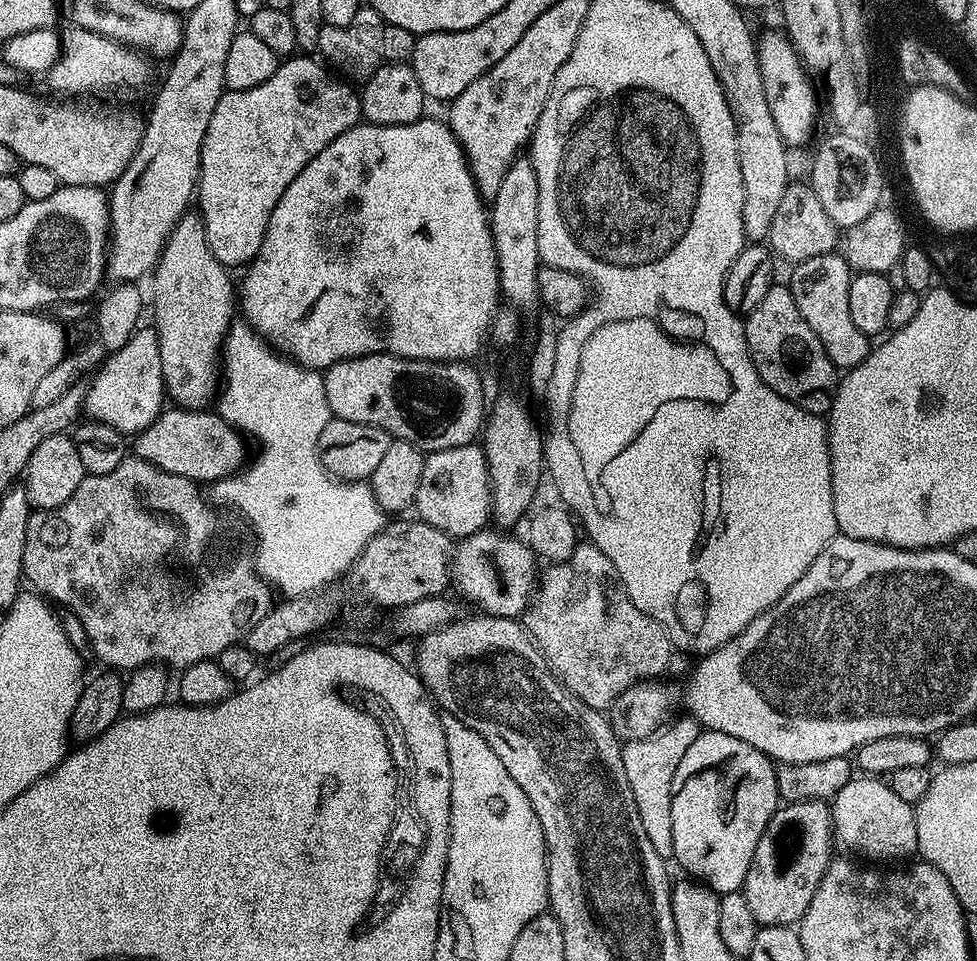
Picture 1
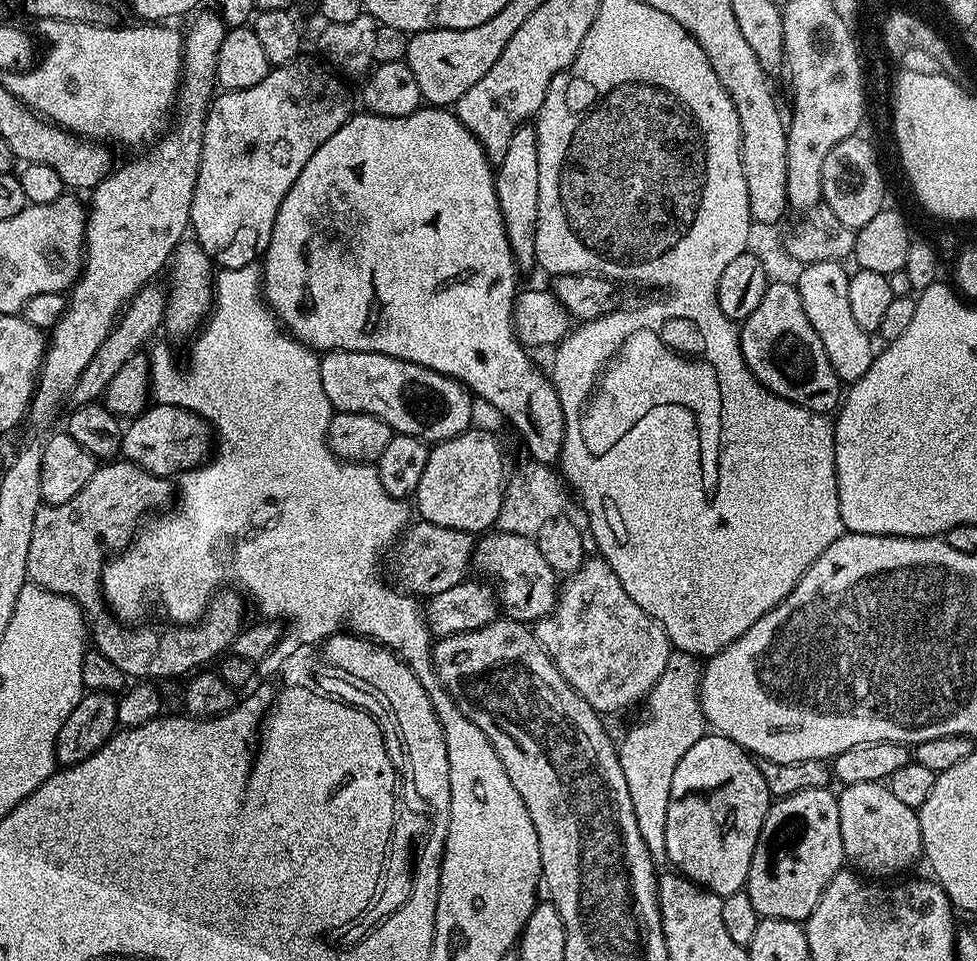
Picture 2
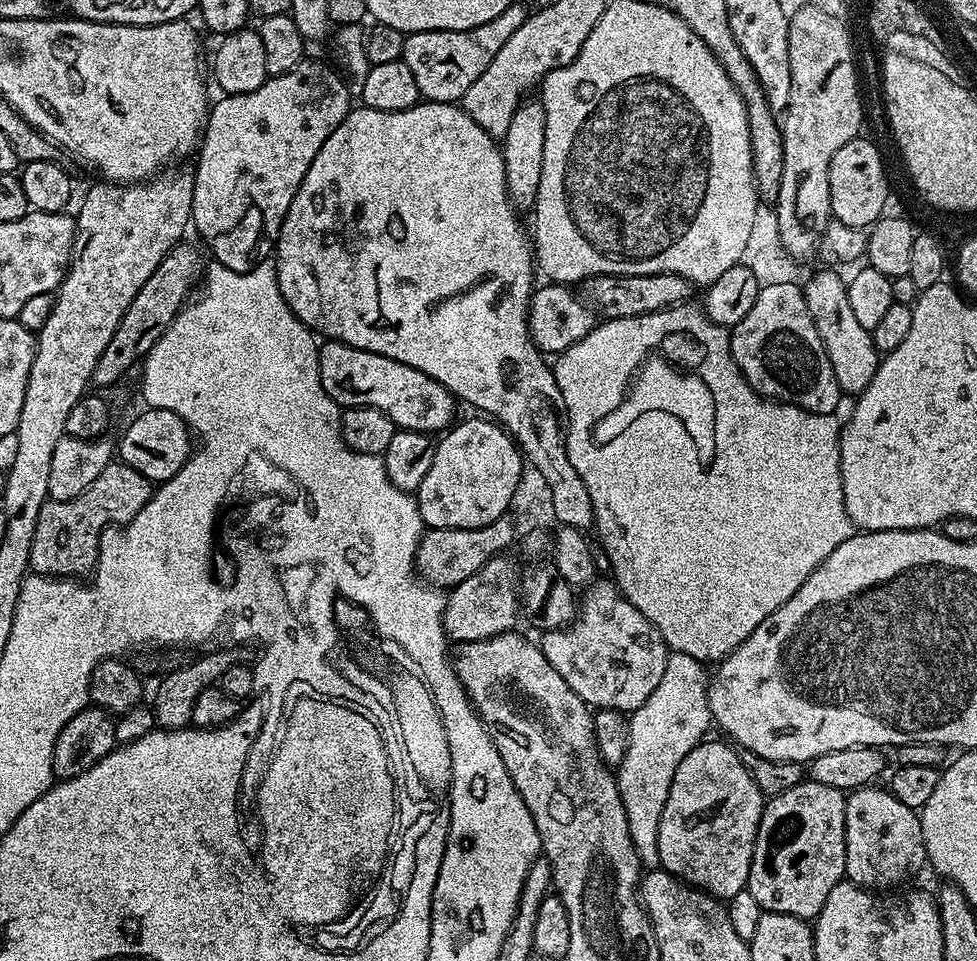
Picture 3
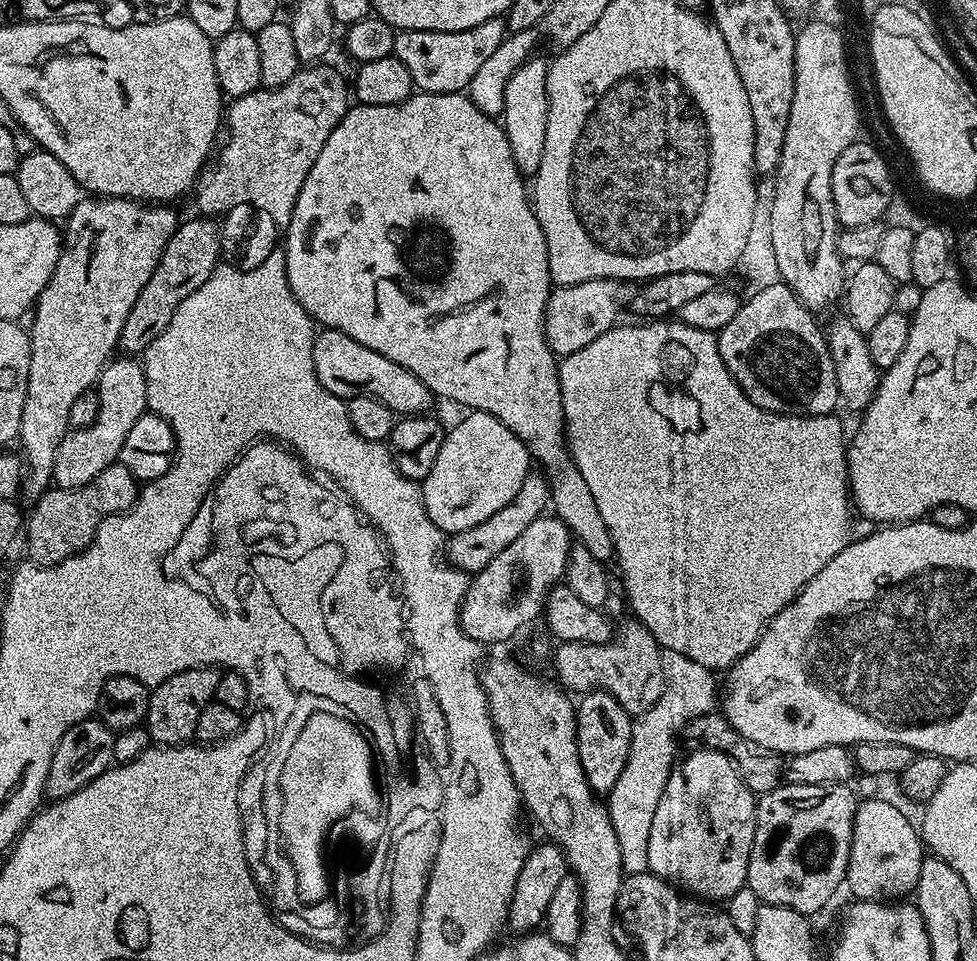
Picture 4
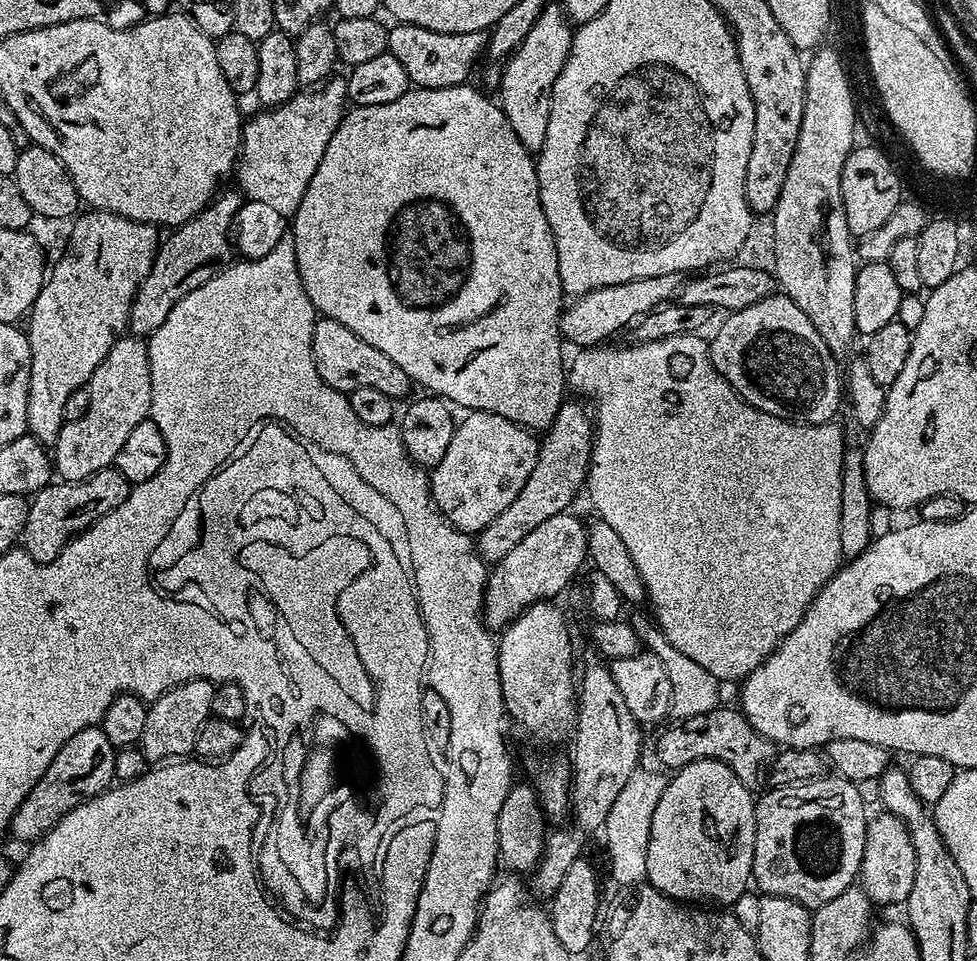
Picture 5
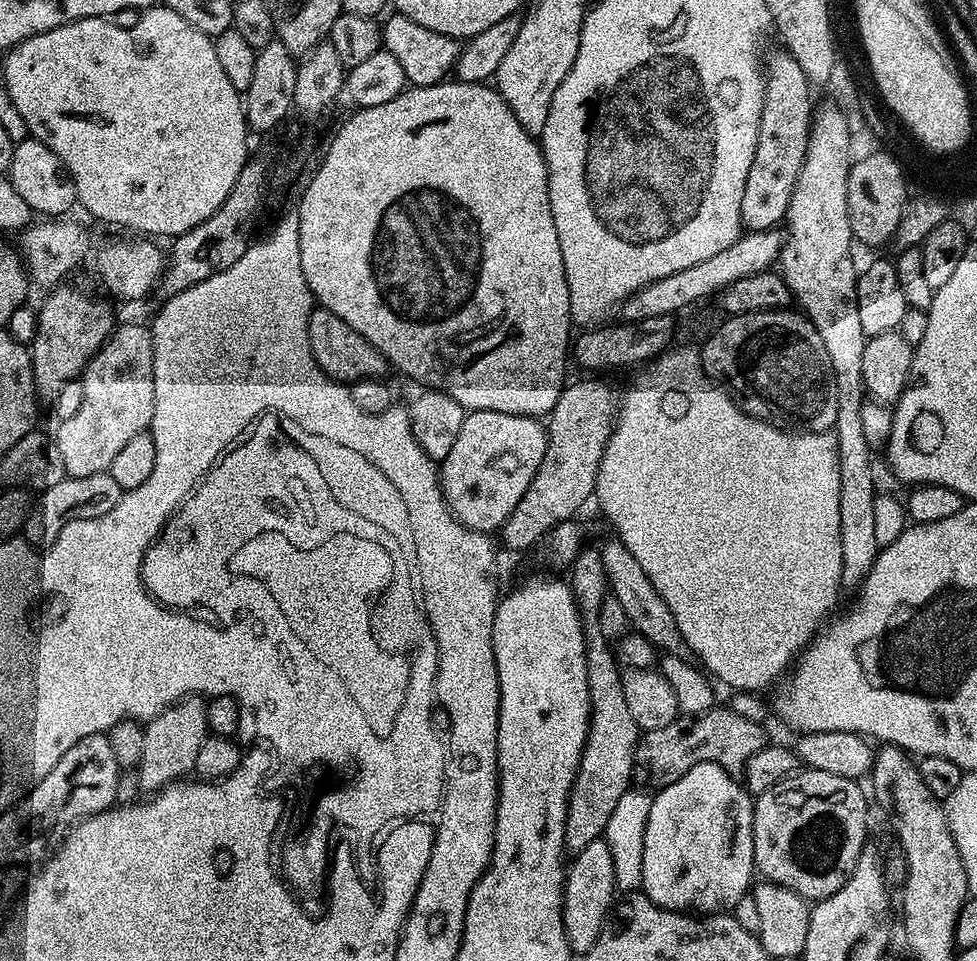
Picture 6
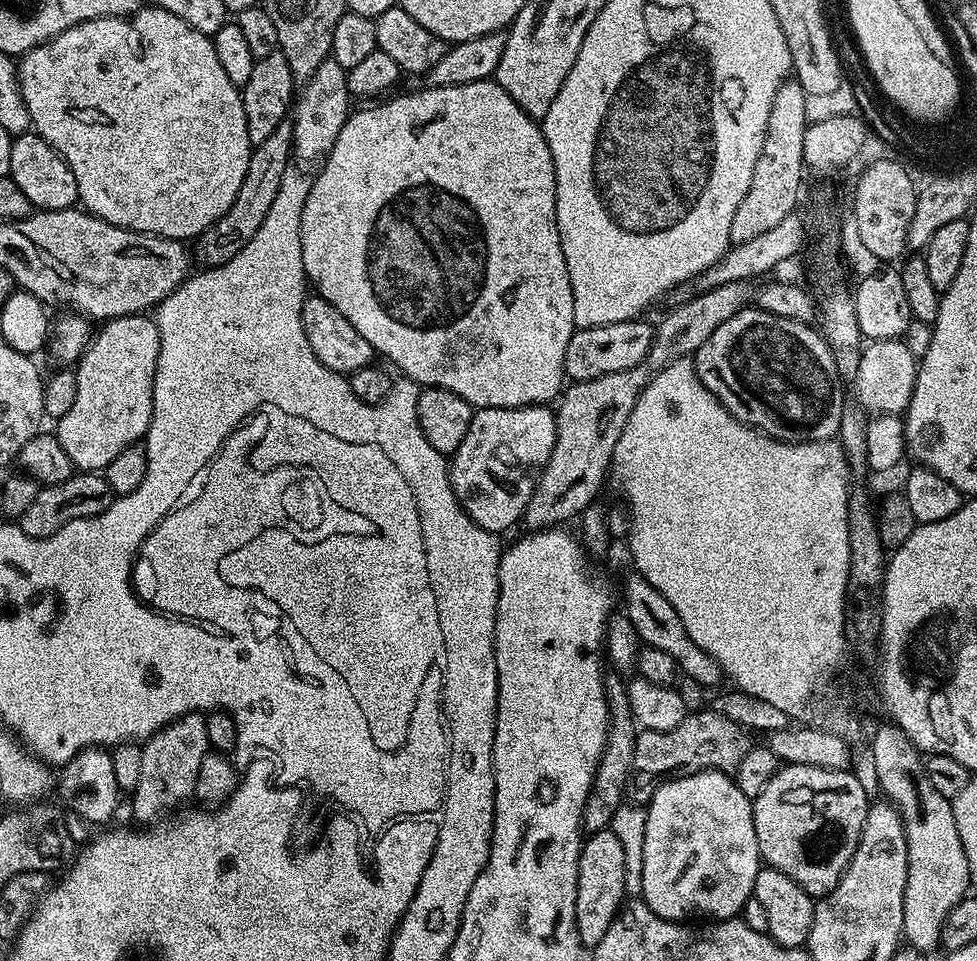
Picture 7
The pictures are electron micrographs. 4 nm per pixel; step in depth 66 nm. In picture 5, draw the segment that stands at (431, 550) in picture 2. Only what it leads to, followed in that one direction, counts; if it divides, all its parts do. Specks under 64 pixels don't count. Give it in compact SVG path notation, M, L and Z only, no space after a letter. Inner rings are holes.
M565 402L560 405L554 422L540 440L540 453L534 462L534 470L530 470L530 478L526 478L526 486L522 486L518 497L506 510L477 533L477 551L485 563L498 563L531 530L551 516L567 511L575 496L579 492L581 495L588 478L588 466L592 463L594 420L589 409L580 404Z

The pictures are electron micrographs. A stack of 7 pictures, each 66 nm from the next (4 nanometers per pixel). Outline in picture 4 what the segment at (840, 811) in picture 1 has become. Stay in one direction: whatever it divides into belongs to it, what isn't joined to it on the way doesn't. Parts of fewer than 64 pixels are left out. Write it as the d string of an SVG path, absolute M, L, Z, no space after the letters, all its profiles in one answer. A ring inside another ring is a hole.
M864 799L857 805L848 859L846 888L859 900L890 902L911 895L920 881L926 848L919 829L886 800Z

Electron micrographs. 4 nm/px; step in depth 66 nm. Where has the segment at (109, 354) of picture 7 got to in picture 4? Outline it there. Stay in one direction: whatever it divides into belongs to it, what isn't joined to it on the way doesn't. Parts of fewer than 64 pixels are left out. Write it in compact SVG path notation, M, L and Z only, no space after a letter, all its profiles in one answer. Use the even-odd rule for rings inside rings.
M113 358L100 371L98 391L100 405L98 418L90 426L69 431L58 446L58 458L54 458L52 479L57 488L81 488L86 486L106 466L117 463L122 450L122 442L126 442L126 434L134 427L134 422L144 415L148 407L146 398L146 378L144 366L136 358Z

